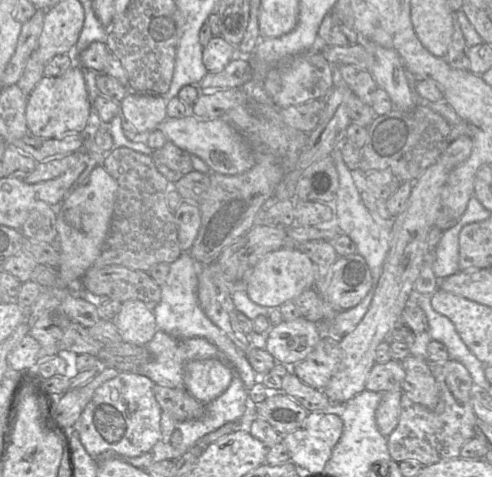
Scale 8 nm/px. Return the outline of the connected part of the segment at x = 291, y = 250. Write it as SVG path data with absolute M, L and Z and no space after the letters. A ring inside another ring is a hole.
M296 245L284 246L266 254L251 269L246 283L248 297L256 304L266 307L280 307L293 302L305 290L314 288L316 265Z

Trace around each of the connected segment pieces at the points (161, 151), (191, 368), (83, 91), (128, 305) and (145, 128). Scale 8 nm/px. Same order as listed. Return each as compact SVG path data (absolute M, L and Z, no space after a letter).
M168 141L151 154L157 170L170 182L175 183L192 172L192 154Z
M216 359L193 360L185 366L184 388L204 404L222 395L231 381L231 369Z
M74 65L57 77L43 77L28 96L26 121L30 135L46 139L85 134L92 110L85 83L85 69Z
M128 300L112 320L122 341L146 345L158 331L153 311L140 300Z
M130 91L120 101L121 119L131 123L137 132L150 133L167 118L166 105L163 95Z

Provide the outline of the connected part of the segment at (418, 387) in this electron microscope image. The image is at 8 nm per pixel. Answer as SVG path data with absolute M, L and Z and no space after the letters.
M409 355L401 364L405 370L402 392L414 403L434 410L440 400L440 391L426 360Z

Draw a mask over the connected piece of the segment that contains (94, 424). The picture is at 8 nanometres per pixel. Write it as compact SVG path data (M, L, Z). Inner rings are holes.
M120 372L96 389L73 427L85 450L92 457L112 450L122 456L136 457L161 439L162 410L153 393L154 383L137 373Z

